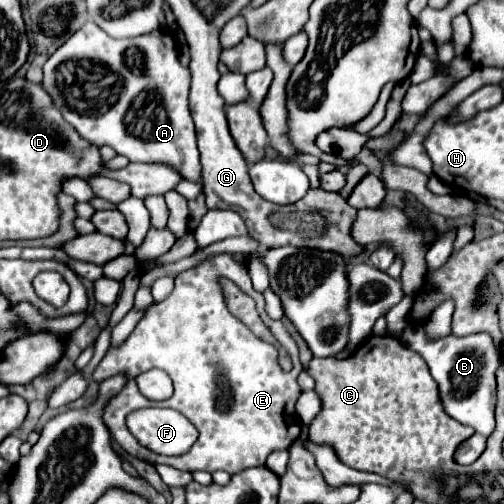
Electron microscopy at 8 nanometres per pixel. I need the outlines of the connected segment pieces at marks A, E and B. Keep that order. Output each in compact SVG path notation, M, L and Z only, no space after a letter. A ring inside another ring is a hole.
M95 22L79 28L47 62L43 88L61 110L63 118L91 144L111 146L131 162L159 162L177 170L185 180L201 180L197 136L189 112L189 68L181 66L175 40L169 32L151 32L139 38L117 40L99 30Z
M231 254L213 256L201 266L179 274L175 278L175 290L163 302L155 302L121 348L111 346L93 372L93 380L107 380L117 374L127 376L125 388L109 402L103 418L115 442L127 454L151 466L167 464L183 472L225 470L229 474L237 474L251 466L263 466L271 452L289 448L301 434L301 420L295 410L295 402L301 396L301 388L297 384L297 376L301 372L299 348L295 368L291 372L283 372L277 362L277 348L259 340L227 310L219 284L221 276L235 282L257 302L257 312L273 330L275 338L291 338L281 320L271 320L267 316L263 296L253 288L245 264L237 262ZM151 368L165 370L171 376L175 386L171 398L151 402L139 392L135 378ZM147 406L179 410L195 424L199 440L187 454L177 458L159 456L139 446L139 442L133 442L133 434L127 430L125 418L129 412Z
M427 332L410 333L410 344L406 344L412 350L423 356L427 362L431 376L439 384L441 400L447 410L447 414L461 424L473 426L475 432L489 436L495 430L495 370L501 364L501 352L495 346L493 338L485 332L479 334L469 334L469 336L453 336L447 334L437 340L429 340ZM423 345L423 350L418 351L417 346Z

